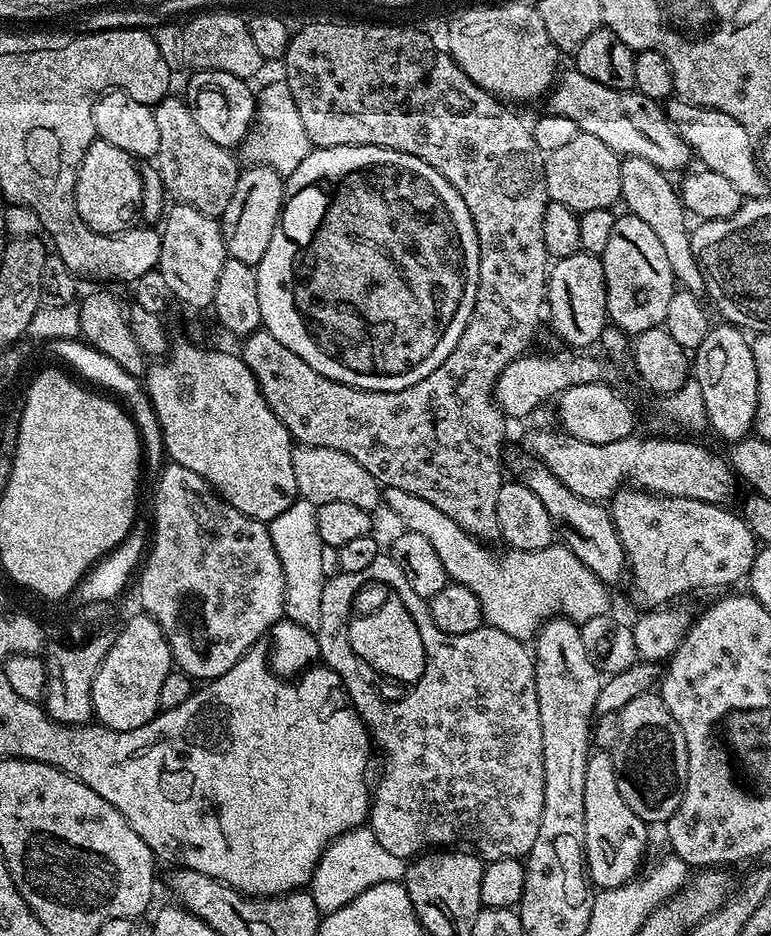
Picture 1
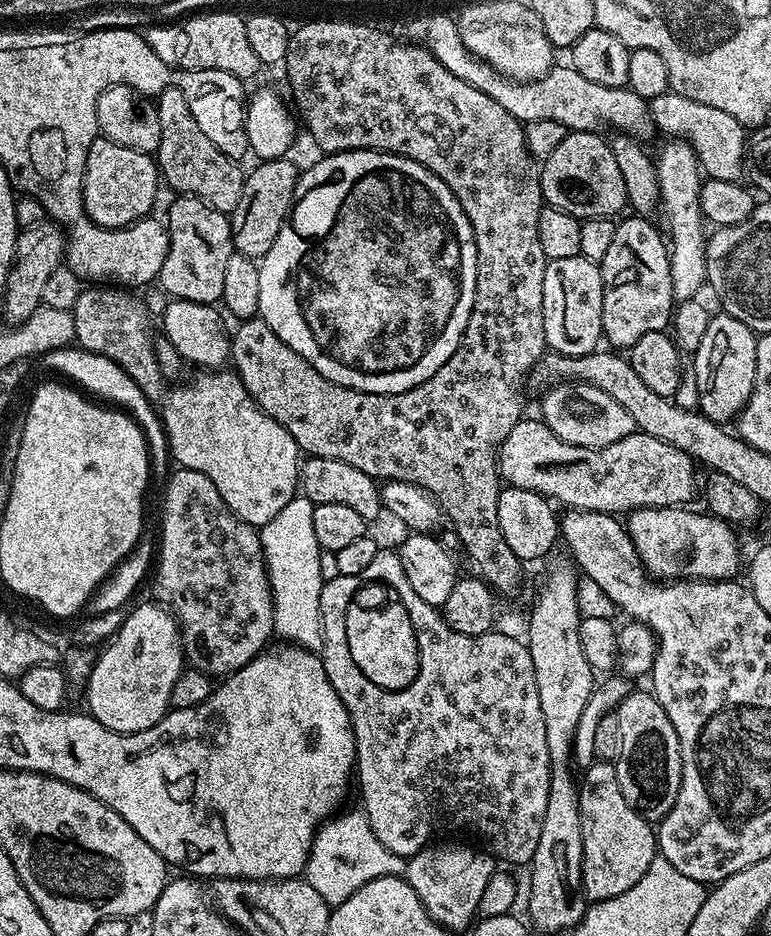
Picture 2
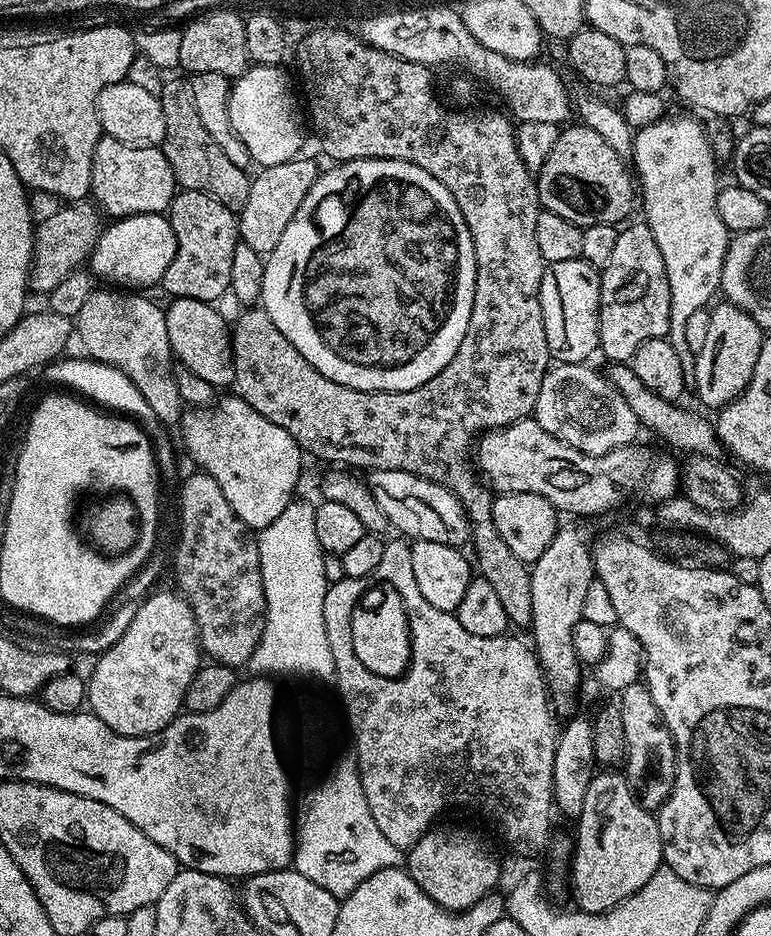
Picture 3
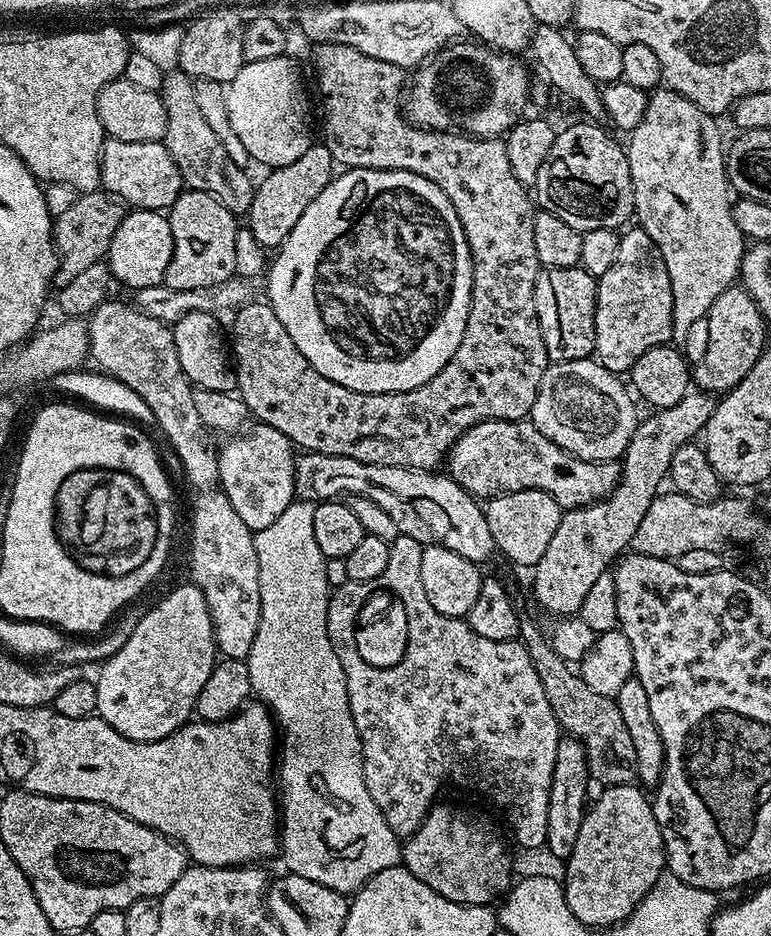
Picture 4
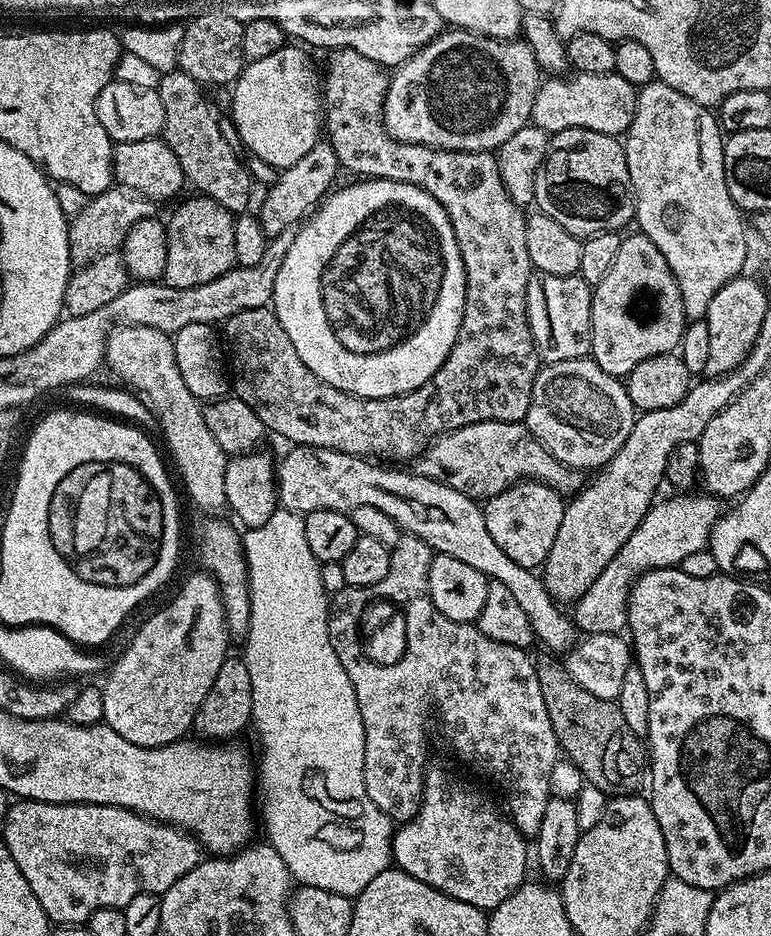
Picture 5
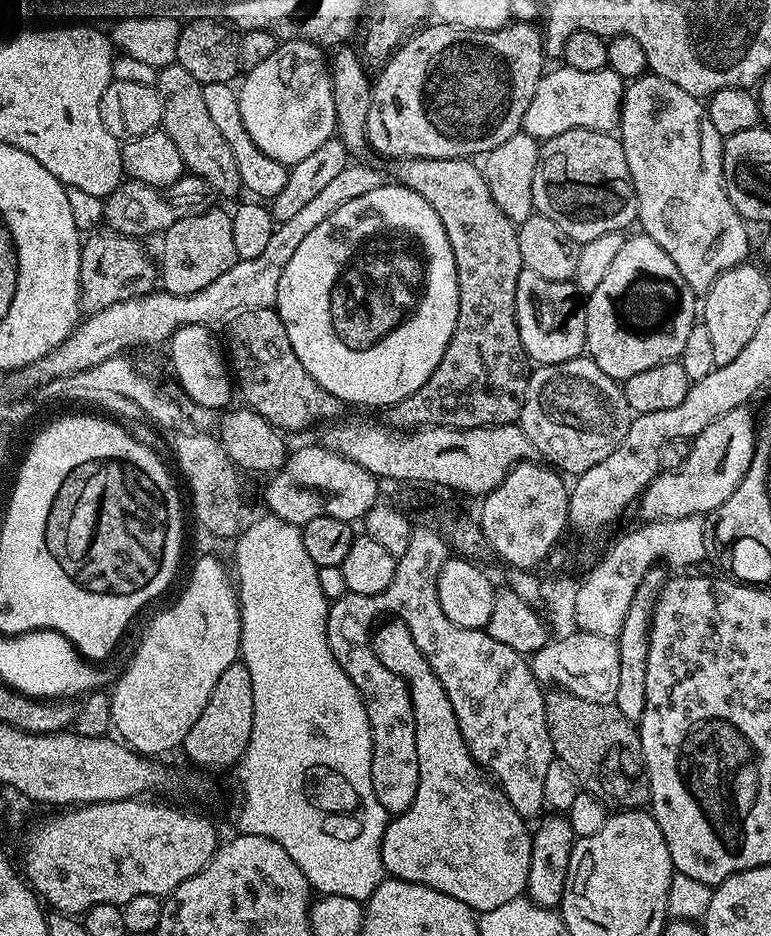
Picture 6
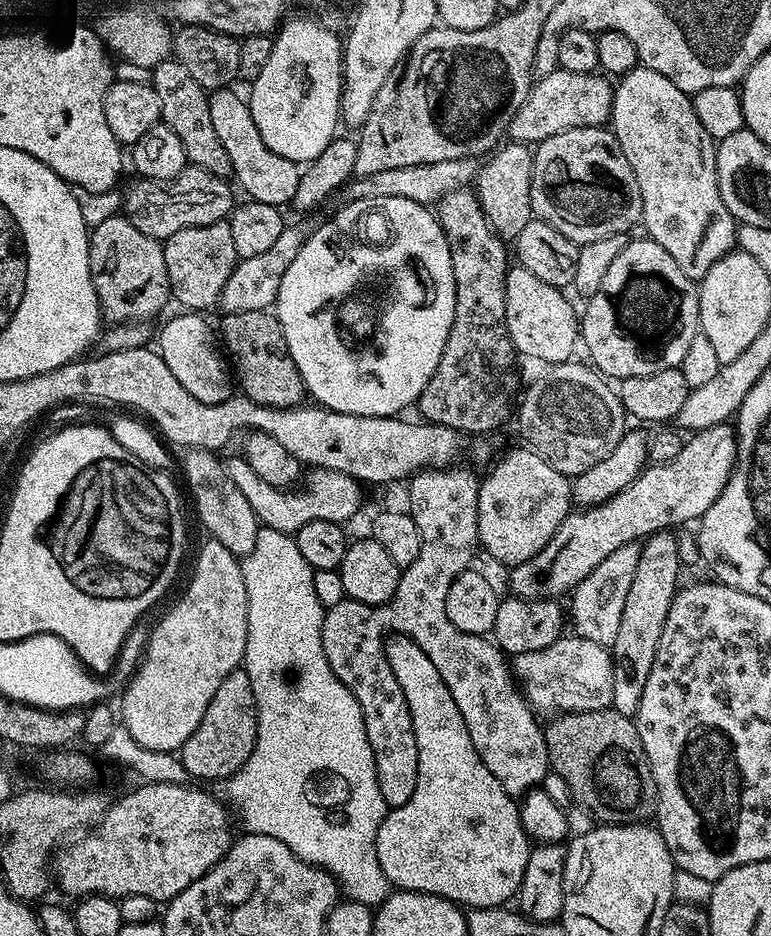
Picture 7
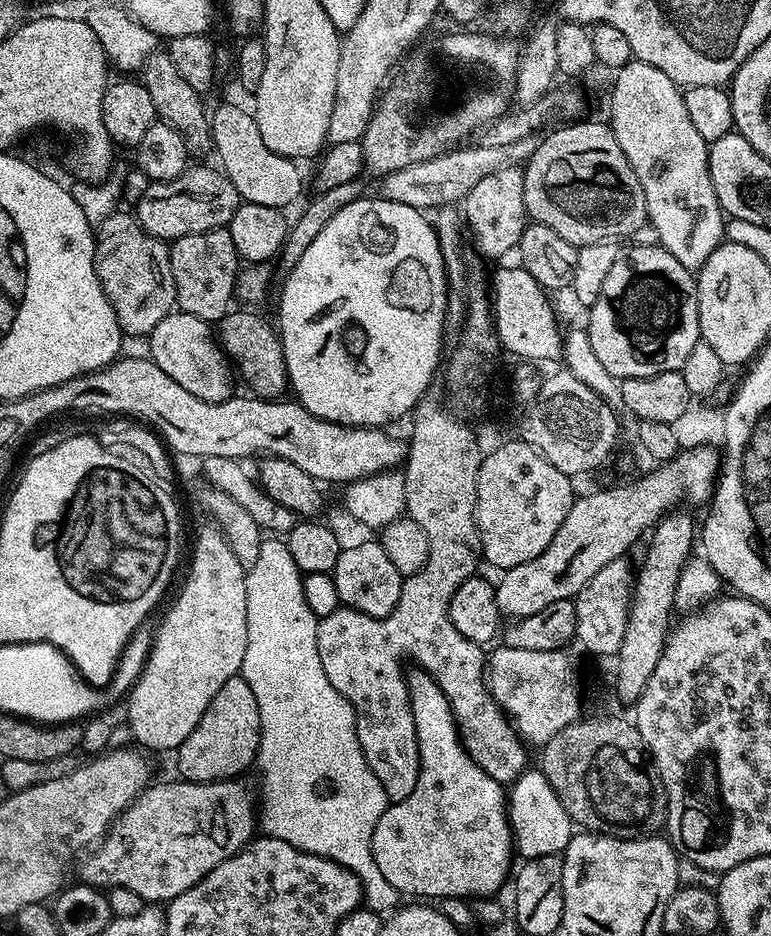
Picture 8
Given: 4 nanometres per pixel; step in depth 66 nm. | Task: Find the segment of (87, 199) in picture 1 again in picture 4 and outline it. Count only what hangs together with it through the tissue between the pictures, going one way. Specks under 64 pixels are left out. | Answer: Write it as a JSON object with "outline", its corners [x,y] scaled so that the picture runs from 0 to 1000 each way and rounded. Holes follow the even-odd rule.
{"outline":[[[136,149],[135,155],[130,157],[130,194],[134,204],[162,219],[209,224],[222,222],[241,201],[231,177],[226,177],[226,169],[220,169],[220,160],[215,160],[215,156],[205,150],[158,152]]]}

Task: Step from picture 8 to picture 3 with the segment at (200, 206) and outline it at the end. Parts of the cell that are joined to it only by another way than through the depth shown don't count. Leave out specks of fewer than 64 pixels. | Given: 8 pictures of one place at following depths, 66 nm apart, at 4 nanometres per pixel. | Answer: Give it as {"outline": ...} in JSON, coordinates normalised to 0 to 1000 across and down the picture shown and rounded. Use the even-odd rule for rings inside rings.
{"outline":[[[118,213],[79,220],[75,229],[60,233],[60,237],[47,239],[44,244],[44,281],[39,287],[39,308],[43,313],[61,314],[80,301],[80,297],[100,290],[113,279],[119,262],[132,247],[132,228]]]}

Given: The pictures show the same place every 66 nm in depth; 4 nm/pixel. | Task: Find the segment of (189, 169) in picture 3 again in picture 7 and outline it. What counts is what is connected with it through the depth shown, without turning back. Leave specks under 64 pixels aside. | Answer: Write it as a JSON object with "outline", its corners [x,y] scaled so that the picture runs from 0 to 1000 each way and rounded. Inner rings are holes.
{"outline":[[[227,62],[196,74],[195,81],[200,100],[205,100],[208,106],[208,127],[215,136],[226,139],[226,143],[231,143],[236,160],[241,160],[245,176],[272,182],[272,186],[279,188],[300,189],[300,171],[278,139],[270,112],[271,99],[267,95],[257,92],[257,88],[246,83],[241,71],[236,71]]]}

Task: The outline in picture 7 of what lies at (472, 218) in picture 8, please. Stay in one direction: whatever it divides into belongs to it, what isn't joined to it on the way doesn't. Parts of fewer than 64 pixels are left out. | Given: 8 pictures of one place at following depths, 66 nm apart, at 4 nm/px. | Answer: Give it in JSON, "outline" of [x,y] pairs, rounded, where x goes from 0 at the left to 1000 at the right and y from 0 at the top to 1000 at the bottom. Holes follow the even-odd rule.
{"outline":[[[654,152],[621,176],[615,204],[636,241],[647,252],[667,254],[677,250],[682,237],[693,234],[687,216],[690,163],[691,159],[684,154]]]}

